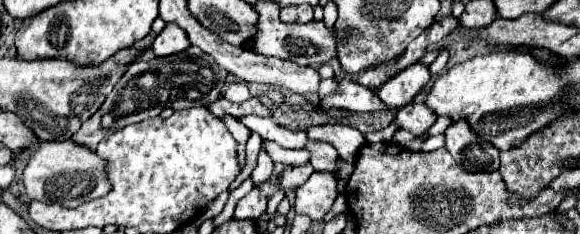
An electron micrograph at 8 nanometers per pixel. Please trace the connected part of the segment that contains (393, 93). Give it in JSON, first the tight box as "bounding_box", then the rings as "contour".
{"bounding_box":[378,62,430,110],"contour":[[[416,62],[410,68],[406,68],[404,72],[398,72],[394,78],[390,78],[378,90],[378,96],[386,106],[398,110],[398,108],[404,108],[406,104],[410,104],[414,100],[414,96],[418,96],[422,92],[422,88],[428,84],[428,80],[430,80],[428,66]]]}

